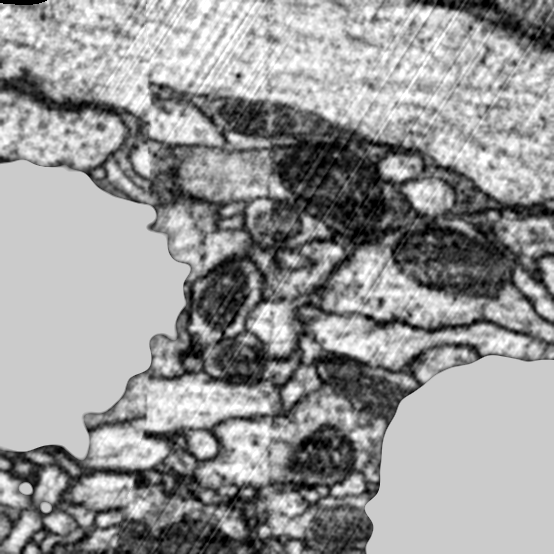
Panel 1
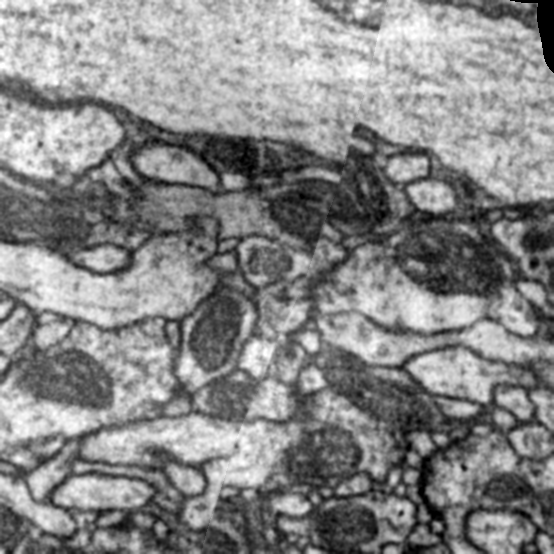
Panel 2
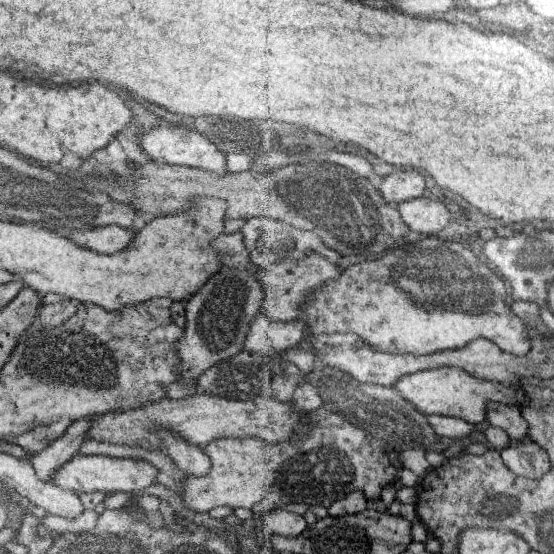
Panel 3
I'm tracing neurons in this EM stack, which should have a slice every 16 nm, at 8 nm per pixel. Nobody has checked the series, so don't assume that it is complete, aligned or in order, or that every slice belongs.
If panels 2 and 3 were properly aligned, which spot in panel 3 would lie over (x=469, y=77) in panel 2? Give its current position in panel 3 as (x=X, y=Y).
(x=463, y=96)

